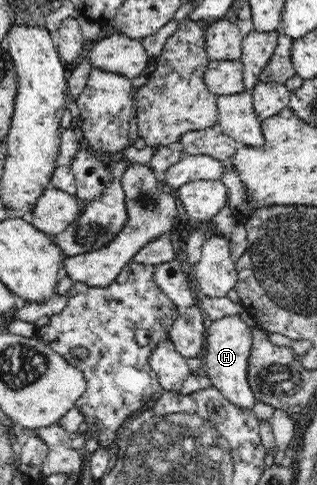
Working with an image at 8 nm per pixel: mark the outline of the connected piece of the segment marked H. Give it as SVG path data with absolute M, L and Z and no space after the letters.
M240 315L224 316L208 324L203 366L212 386L216 387L230 402L242 409L253 408L256 397L248 380L248 361L252 353L252 328Z

